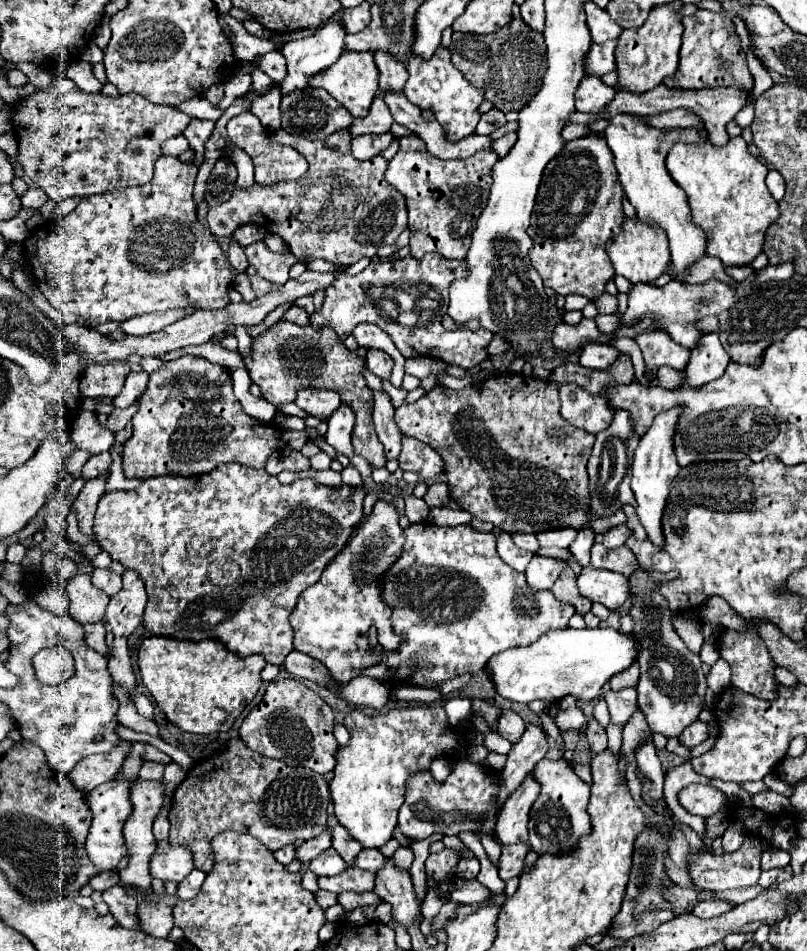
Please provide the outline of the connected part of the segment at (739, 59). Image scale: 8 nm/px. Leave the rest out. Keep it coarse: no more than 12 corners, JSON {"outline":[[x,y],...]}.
{"outline":[[728,14],[682,18],[682,90],[754,88]]}

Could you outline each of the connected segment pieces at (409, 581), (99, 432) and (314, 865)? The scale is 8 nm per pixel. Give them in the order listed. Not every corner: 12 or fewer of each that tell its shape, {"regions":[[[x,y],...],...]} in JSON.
{"regions":[[[416,522],[382,574],[392,686],[566,628],[492,532]],[[82,410],[72,436],[90,454],[110,450],[114,432],[98,424],[94,412]],[[324,850],[310,862],[316,876],[334,876],[346,862],[334,852]]]}

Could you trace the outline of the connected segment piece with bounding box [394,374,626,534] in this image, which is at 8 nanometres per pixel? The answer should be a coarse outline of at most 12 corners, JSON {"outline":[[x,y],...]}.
{"outline":[[552,380],[434,388],[394,422],[450,498],[508,534],[590,514],[594,434]]}

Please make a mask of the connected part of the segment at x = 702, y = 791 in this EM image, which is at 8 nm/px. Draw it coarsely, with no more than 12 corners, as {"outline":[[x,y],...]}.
{"outline":[[690,784],[678,800],[690,814],[708,818],[722,810],[726,794]]}

